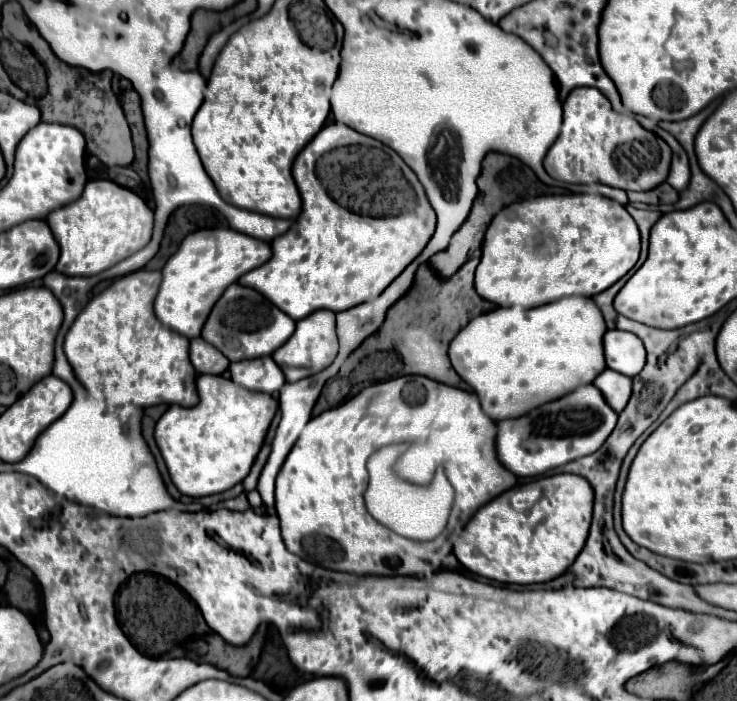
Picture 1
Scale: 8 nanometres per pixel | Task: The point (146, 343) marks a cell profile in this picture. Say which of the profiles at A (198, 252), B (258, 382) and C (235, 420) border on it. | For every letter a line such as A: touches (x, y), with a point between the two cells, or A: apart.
A: touches (159, 319)
B: apart
C: touches (197, 394)

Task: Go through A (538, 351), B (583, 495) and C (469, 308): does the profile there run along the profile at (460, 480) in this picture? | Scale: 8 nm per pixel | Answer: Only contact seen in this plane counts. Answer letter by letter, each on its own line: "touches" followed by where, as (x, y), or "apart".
A: touches (482, 408)
B: touches (476, 512)
C: touches (444, 383)

